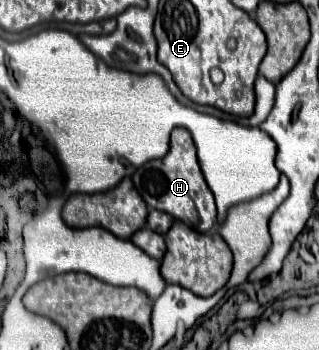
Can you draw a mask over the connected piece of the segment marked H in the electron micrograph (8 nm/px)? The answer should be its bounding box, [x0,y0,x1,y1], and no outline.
[133,128,215,232]

